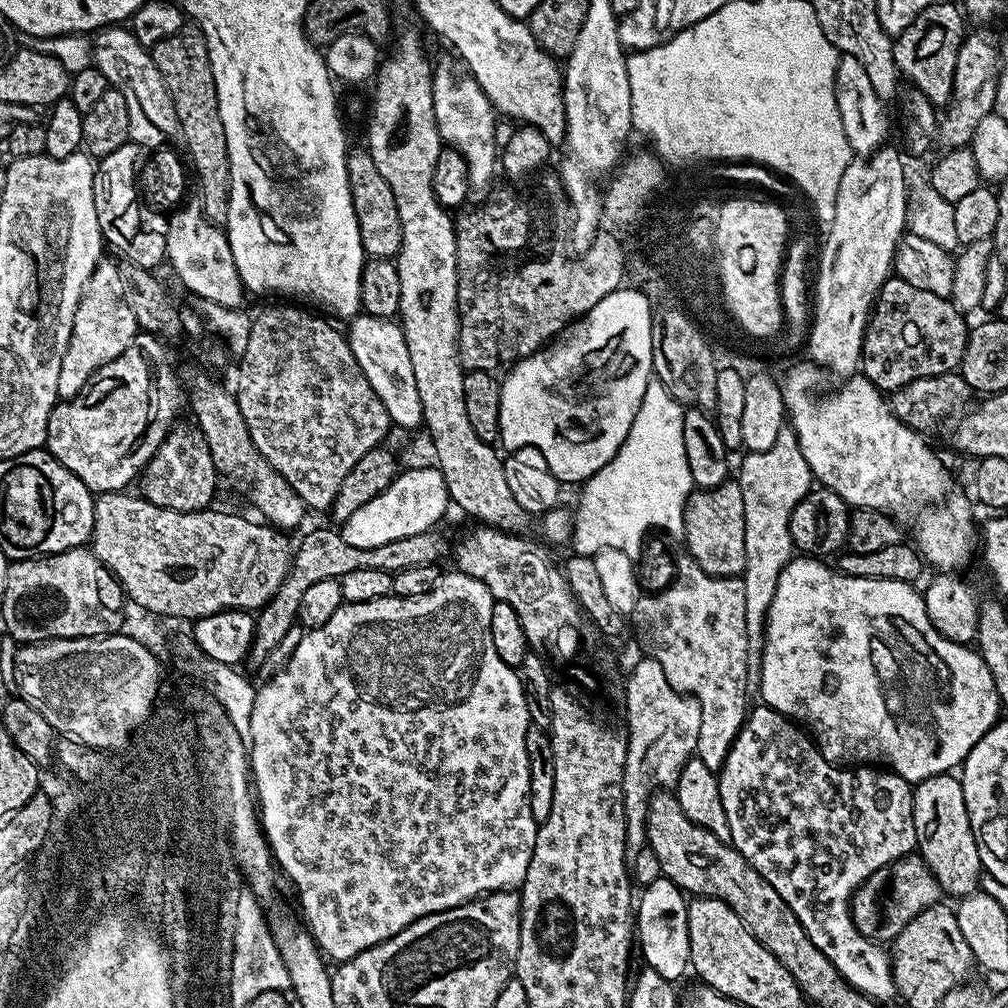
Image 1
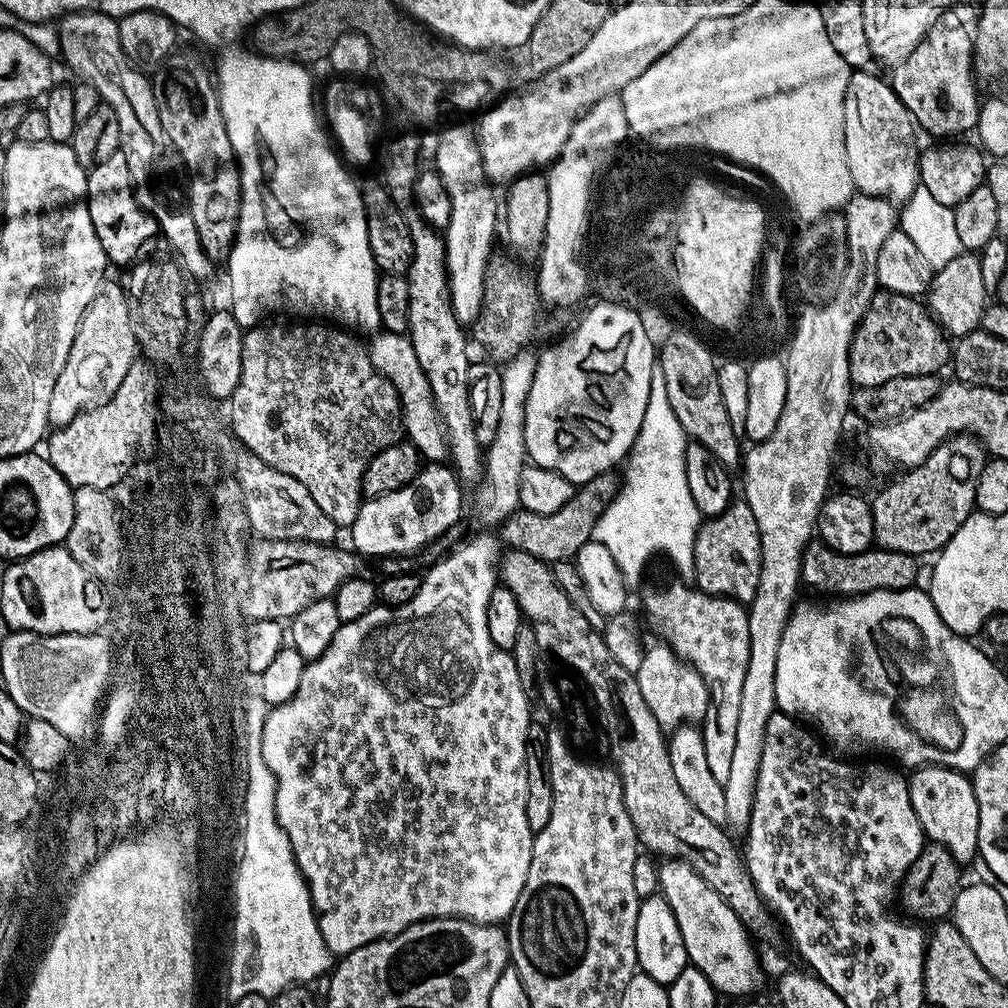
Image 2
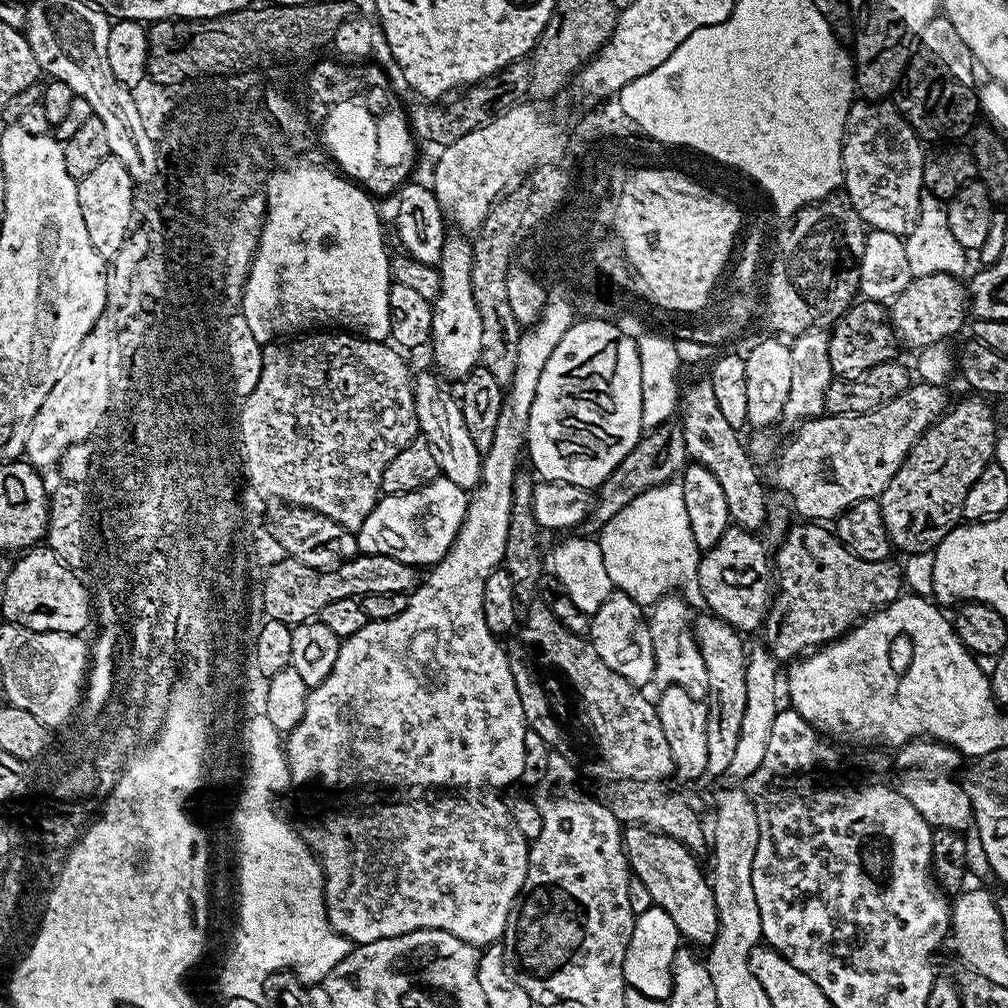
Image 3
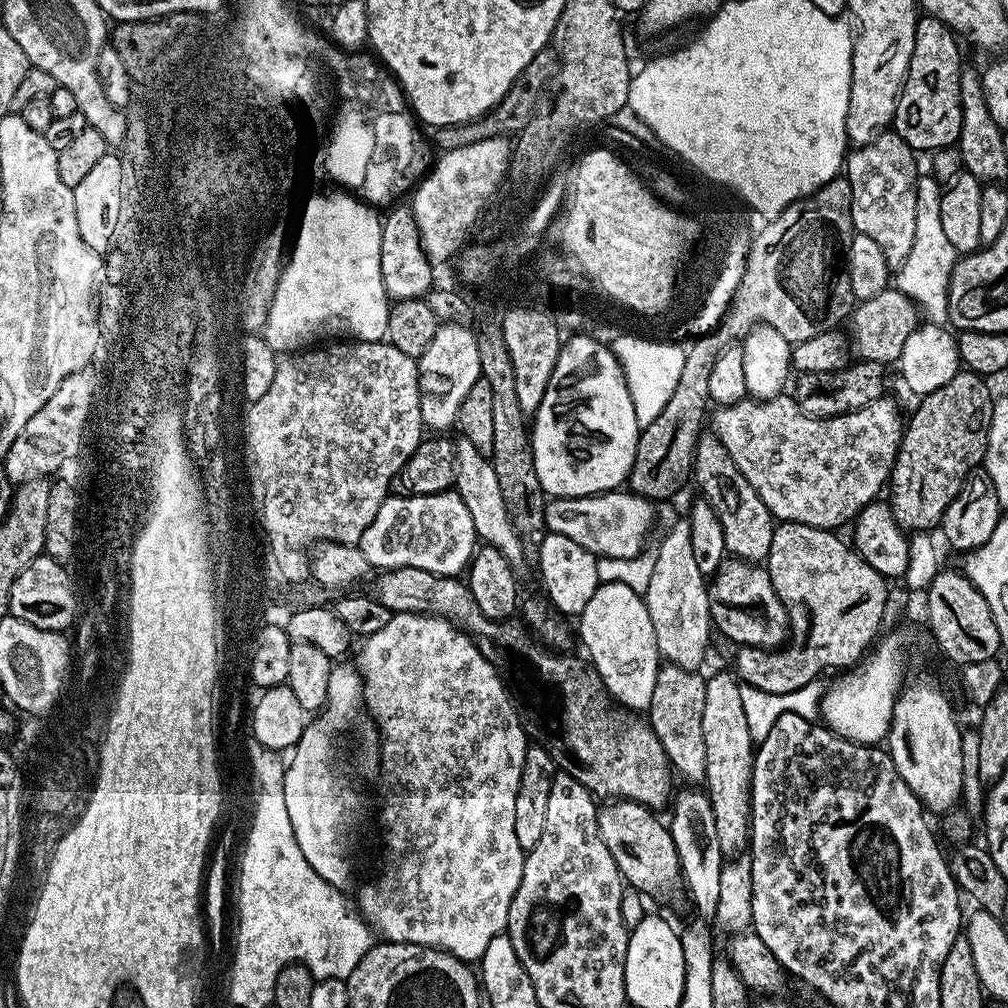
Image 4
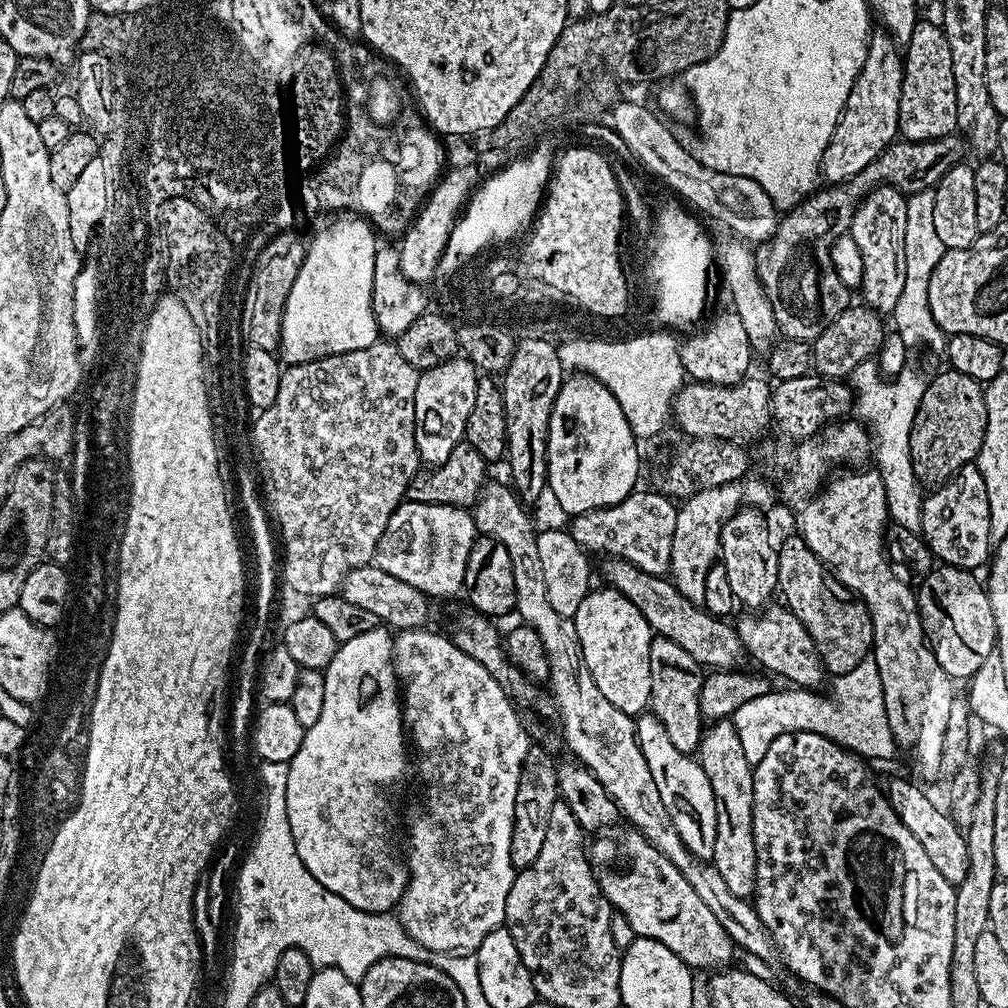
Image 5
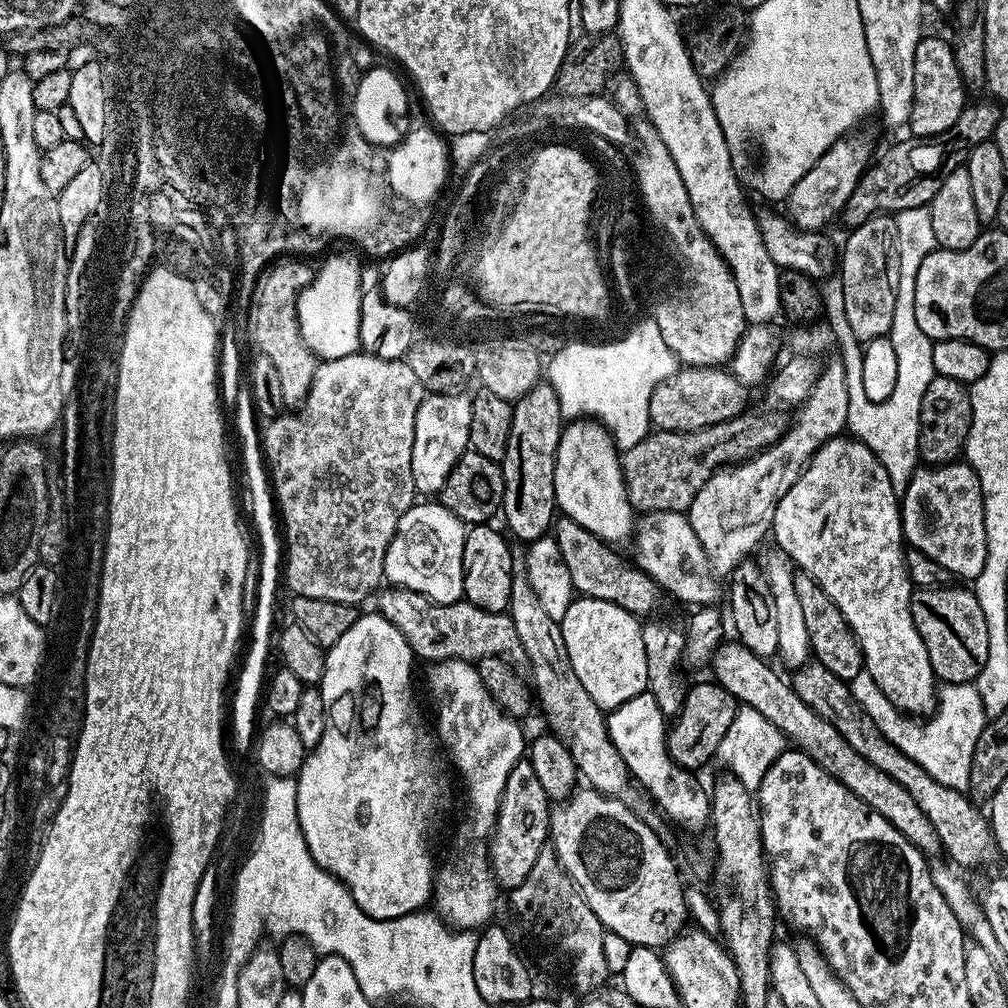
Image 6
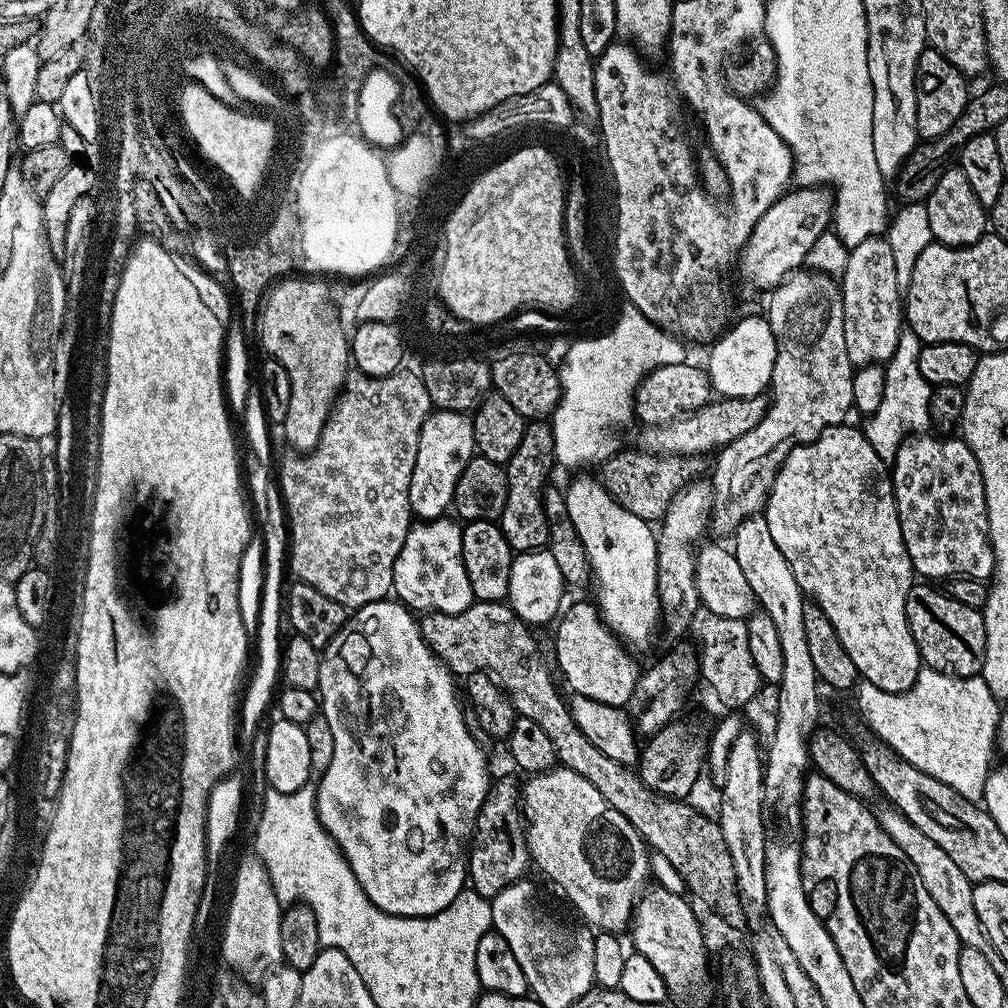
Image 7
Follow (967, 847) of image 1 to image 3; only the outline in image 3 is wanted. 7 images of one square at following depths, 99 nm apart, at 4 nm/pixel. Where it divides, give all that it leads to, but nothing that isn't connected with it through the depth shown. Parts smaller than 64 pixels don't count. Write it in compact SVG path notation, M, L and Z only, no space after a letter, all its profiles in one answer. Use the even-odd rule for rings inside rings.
M921 738L909 740L895 753L896 772L900 775L900 792L922 814L922 818L933 829L949 828L955 832L964 832L973 823L972 793L959 784L960 763L962 757L949 744L938 740Z

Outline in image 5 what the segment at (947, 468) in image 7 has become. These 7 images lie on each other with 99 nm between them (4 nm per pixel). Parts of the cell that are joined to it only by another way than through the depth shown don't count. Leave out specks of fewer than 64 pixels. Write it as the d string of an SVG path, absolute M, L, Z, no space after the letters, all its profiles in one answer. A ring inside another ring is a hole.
M975 463L963 464L952 479L933 487L929 492L932 493L924 496L919 535L923 537L933 557L940 564L969 570L977 570L976 568L982 567L983 564L985 567L989 563L994 542L990 538L990 502L986 502L986 482L982 482L982 474L977 470Z

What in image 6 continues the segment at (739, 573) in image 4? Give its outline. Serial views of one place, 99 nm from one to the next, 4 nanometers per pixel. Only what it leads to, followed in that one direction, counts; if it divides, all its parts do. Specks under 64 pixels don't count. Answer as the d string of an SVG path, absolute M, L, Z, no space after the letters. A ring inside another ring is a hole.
M812 658L791 675L790 683L798 698L802 698L802 702L806 702L806 706L810 706L814 714L826 718L826 722L830 722L830 726L834 726L834 730L838 730L838 734L842 734L842 738L846 738L846 742L850 742L850 746L854 746L854 750L858 750L858 754L866 758L866 762L878 766L882 774L890 774L890 778L894 778L898 786L904 786L906 794L910 794L910 798L918 802L918 810L922 810L934 830L938 830L940 845L946 856L948 852L947 859L953 865L961 869L976 868L979 864L992 864L998 860L996 835L992 832L989 817L985 813L983 816L976 809L979 807L963 791L935 781L918 762L914 762L891 744L879 732L878 726L866 714L863 706L855 700L851 687L842 678L838 678L838 674L826 670L826 666Z

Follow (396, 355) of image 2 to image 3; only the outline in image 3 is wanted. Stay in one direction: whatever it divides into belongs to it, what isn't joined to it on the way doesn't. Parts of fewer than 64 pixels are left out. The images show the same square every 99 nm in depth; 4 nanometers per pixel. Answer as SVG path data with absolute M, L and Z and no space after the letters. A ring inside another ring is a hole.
M416 372L412 382L414 394L414 410L419 435L427 440L436 454L436 467L439 475L446 477L454 486L465 490L475 488L480 480L480 461L482 454L478 446L466 431L466 418L462 418L462 410L455 399L452 400L440 389L435 378L428 372Z

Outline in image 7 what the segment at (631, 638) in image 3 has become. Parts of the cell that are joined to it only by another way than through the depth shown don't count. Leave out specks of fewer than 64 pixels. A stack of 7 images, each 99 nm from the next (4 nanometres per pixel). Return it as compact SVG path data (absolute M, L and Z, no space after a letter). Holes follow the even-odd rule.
M573 601L572 606L561 613L557 626L554 636L556 660L571 691L612 708L625 707L639 680L640 668L628 656L619 637L613 635L601 619L599 609L591 601Z

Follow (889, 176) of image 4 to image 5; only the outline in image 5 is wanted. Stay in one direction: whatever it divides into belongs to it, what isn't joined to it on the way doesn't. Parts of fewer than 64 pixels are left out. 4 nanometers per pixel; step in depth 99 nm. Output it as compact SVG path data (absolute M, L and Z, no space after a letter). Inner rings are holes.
M875 188L858 206L852 219L850 235L862 250L862 282L858 289L864 295L863 303L872 311L890 314L902 298L902 286L906 282L906 206L905 193L896 188Z

